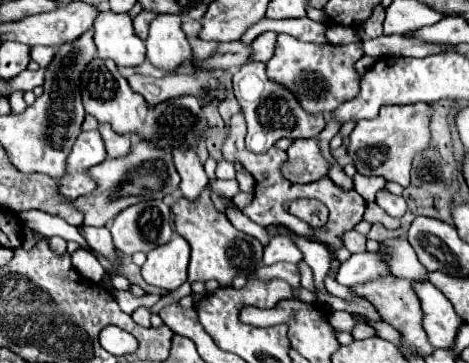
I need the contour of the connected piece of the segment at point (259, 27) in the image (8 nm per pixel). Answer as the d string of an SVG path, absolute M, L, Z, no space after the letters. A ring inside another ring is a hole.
M300 17L300 19L260 19L260 23L254 23L252 27L248 27L248 31L240 37L242 43L252 43L258 35L262 35L264 31L274 31L274 33L288 33L300 41L308 41L308 43L316 43L316 45L324 45L326 41L326 25L312 21L308 17Z

